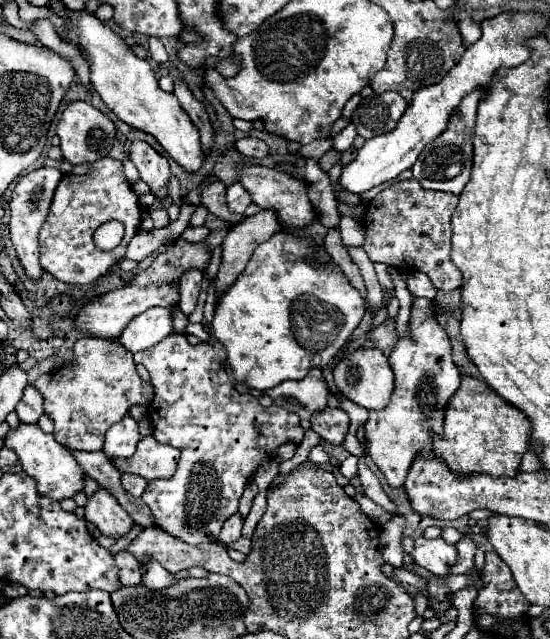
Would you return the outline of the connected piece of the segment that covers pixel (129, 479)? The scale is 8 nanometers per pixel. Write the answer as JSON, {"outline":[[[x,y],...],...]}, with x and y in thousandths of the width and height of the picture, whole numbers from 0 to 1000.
{"outline":[[[227,740],[227,743],[220,746],[220,753],[224,753],[224,762],[227,762],[242,778],[256,778],[260,768],[264,768],[264,762],[267,762],[267,753],[256,750],[256,743],[235,743],[235,740]]]}

